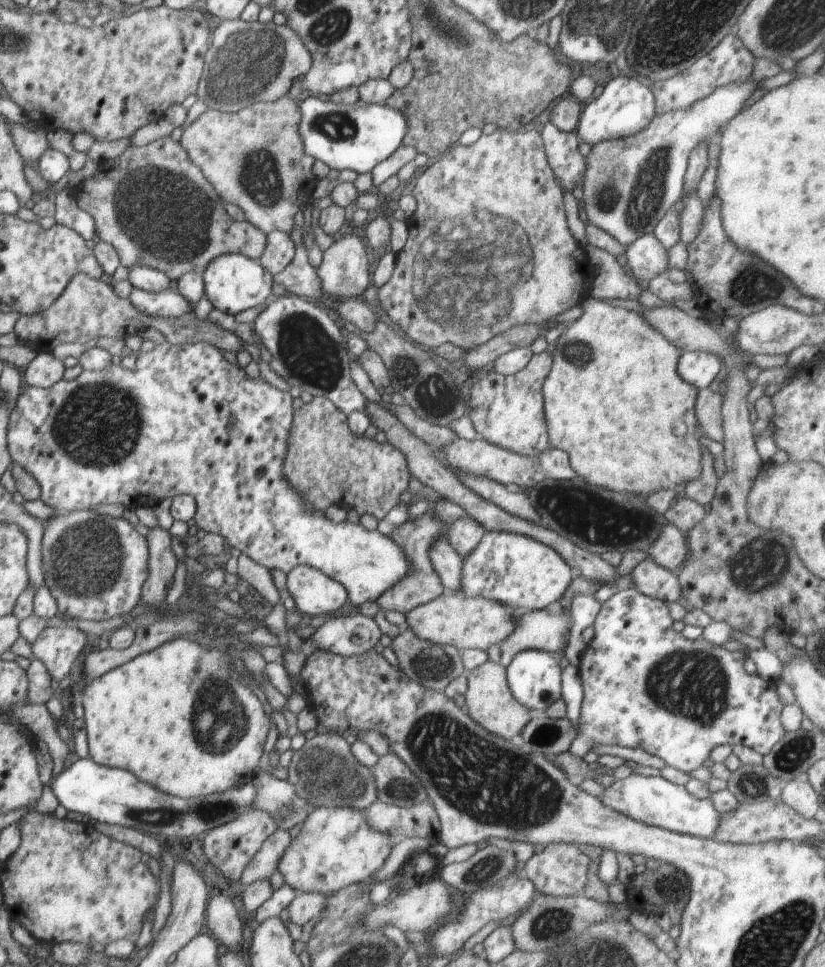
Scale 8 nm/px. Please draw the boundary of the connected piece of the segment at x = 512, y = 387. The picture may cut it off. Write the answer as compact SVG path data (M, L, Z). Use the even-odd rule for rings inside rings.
M550 348L539 354L533 354L528 364L516 374L501 375L489 368L483 376L472 382L468 402L469 416L478 436L490 444L525 457L538 457L540 453L550 448L543 403L543 384L550 374L552 365L553 353Z

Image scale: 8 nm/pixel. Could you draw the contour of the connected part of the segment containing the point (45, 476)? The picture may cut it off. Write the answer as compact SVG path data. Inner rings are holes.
M164 341L147 353L140 352L136 359L136 367L128 370L122 365L112 364L101 371L83 370L77 379L60 381L47 389L28 387L20 393L14 408L9 414L7 424L7 447L13 462L22 465L41 486L41 500L52 508L64 513L75 510L88 510L96 504L124 504L125 507L154 507L159 500L174 498L176 495L189 494L197 502L195 524L206 530L224 536L225 541L241 553L249 556L256 564L267 569L278 569L287 573L298 565L310 565L326 573L330 578L336 579L348 593L348 602L353 607L360 607L364 603L374 603L381 594L384 594L394 585L398 585L404 577L413 571L412 561L401 549L399 544L381 532L366 530L360 523L353 524L347 520L341 524L332 524L326 519L324 513L318 513L308 507L301 496L283 478L283 460L287 451L287 436L293 426L293 398L286 391L270 386L263 378L249 380L244 369L236 363L230 363L222 356L222 351L214 345L200 341L173 345Z

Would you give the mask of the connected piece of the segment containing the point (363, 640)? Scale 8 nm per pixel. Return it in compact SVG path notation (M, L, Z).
M355 612L326 621L308 640L314 640L320 649L349 657L374 648L381 636L373 617Z

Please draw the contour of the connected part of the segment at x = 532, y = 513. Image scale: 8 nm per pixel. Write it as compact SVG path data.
M453 469L450 470L452 470L470 490L473 490L484 500L498 505L508 514L537 525L542 524L540 515L534 510L531 500L526 496L523 489L509 487L506 484L501 485L496 481L483 479L482 477L468 477Z

